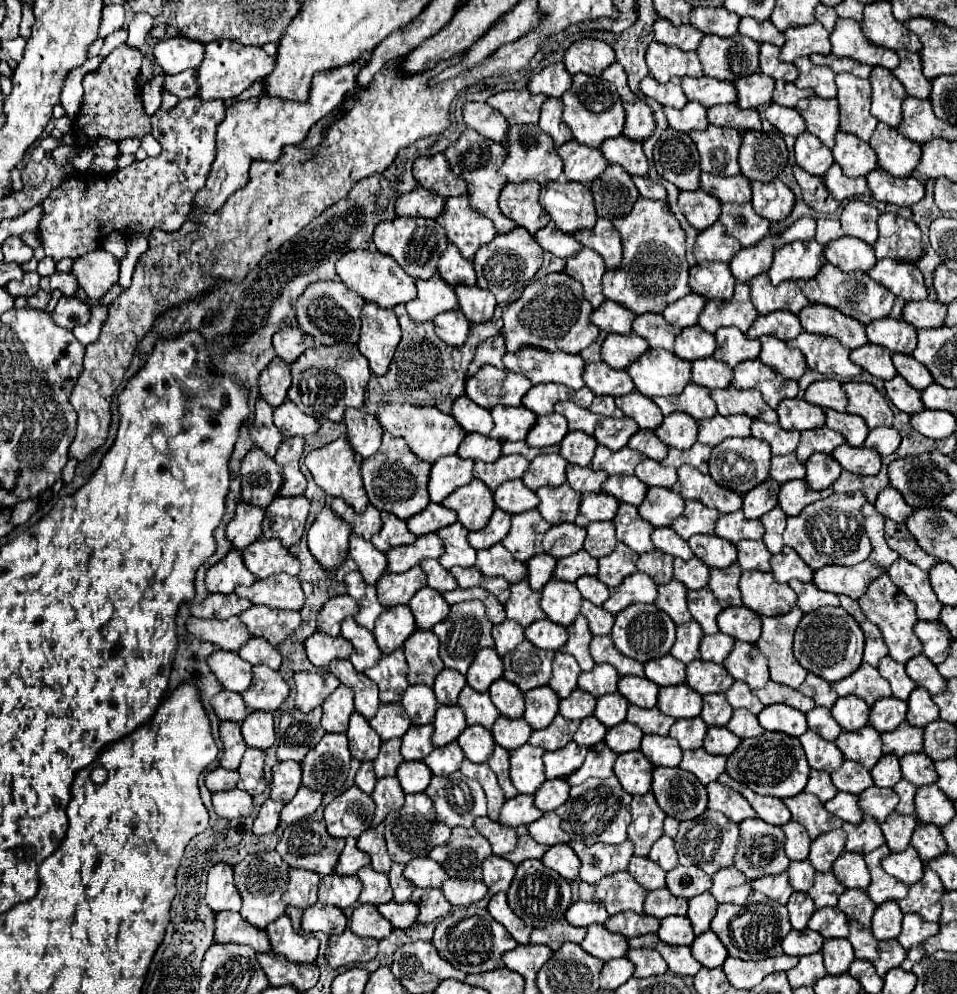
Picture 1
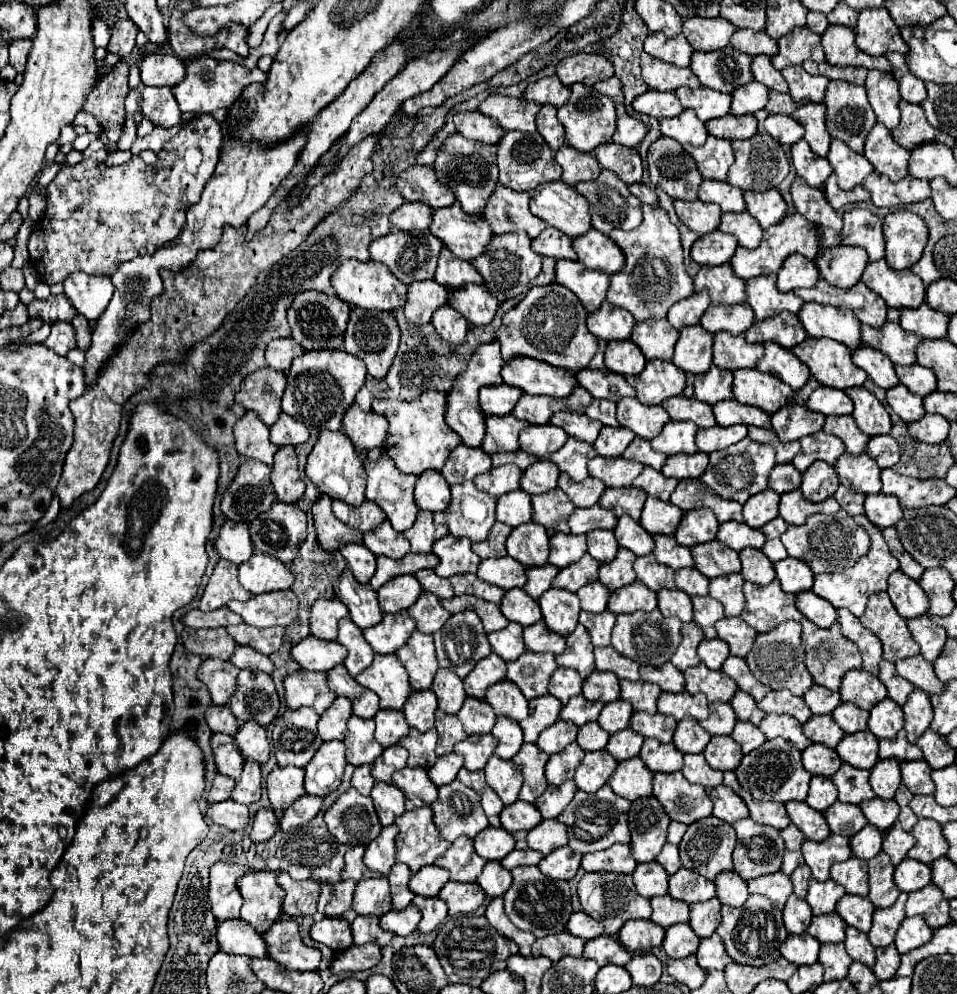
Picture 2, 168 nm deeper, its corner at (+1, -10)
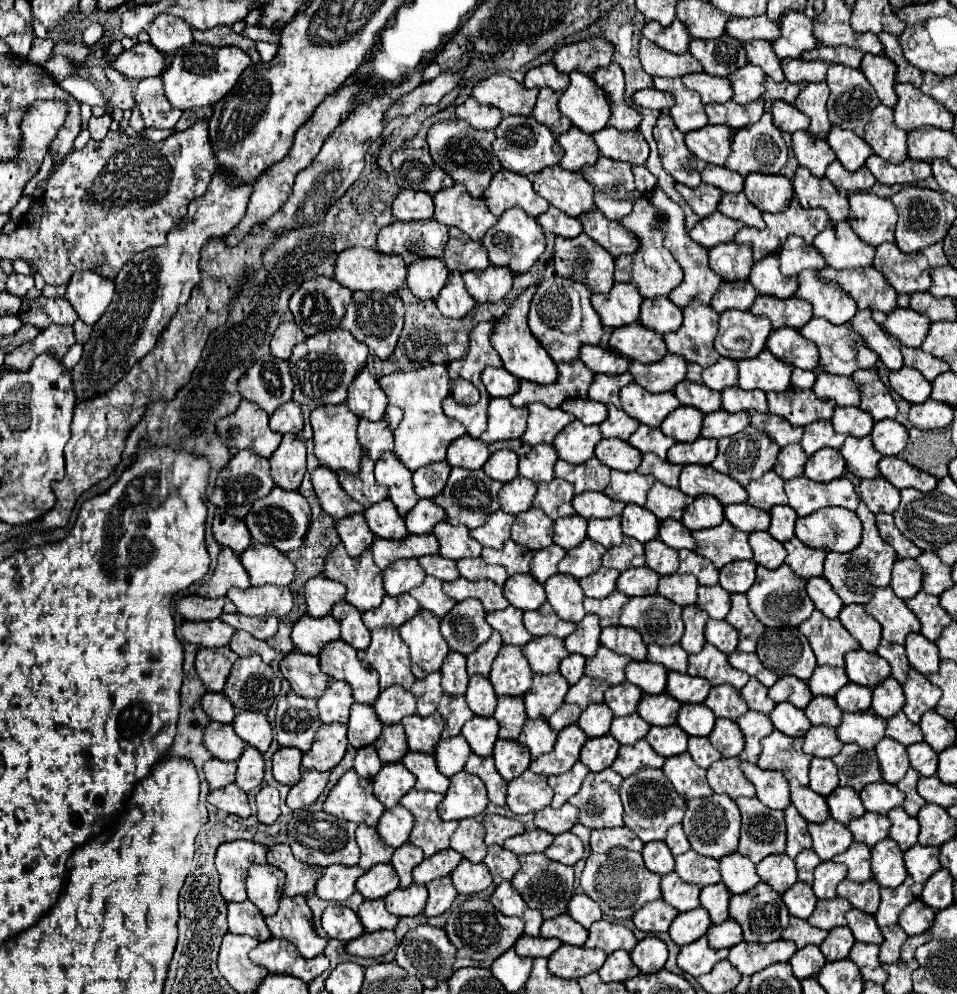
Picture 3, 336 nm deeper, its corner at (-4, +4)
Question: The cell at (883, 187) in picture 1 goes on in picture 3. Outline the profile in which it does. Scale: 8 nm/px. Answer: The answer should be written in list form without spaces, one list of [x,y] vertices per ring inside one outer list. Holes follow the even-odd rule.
[[[871,154],[865,162],[865,166],[871,170],[871,174],[877,178],[877,182],[893,186],[893,184],[915,184],[919,180],[925,180],[931,176],[931,164],[921,160],[905,160],[901,164],[889,164],[875,154]]]

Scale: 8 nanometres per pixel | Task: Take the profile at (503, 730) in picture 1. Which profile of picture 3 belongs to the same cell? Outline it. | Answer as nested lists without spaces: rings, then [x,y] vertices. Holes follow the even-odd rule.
[[[497,696],[497,710],[495,710],[495,720],[499,722],[499,738],[505,740],[517,740],[523,722],[527,718],[525,706],[523,706],[523,696],[511,698],[511,696]]]

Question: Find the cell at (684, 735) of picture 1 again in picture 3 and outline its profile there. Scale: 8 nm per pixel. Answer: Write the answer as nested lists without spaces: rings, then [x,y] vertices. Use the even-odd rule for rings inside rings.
[[[683,704],[677,724],[689,736],[709,736],[715,726],[715,716],[705,704]]]

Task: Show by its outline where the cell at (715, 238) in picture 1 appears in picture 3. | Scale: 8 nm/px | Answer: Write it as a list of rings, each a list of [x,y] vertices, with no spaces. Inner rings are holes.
[[[713,212],[709,218],[701,218],[693,230],[689,230],[689,236],[699,242],[705,248],[713,248],[721,242],[731,242],[733,236],[743,228],[739,220],[731,220],[723,216],[721,212]]]

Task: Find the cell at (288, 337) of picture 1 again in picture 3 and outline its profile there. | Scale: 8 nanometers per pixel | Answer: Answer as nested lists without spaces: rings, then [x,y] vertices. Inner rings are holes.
[[[287,322],[287,324],[281,324],[277,328],[277,332],[273,334],[273,340],[271,340],[271,354],[275,358],[281,358],[281,360],[289,360],[291,352],[293,352],[293,346],[307,340],[307,336],[303,334],[303,330],[295,324],[295,322]]]

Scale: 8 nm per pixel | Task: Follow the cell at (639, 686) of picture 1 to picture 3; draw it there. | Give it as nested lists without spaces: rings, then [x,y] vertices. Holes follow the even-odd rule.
[[[649,660],[629,662],[625,668],[627,680],[639,686],[645,694],[661,694],[667,686],[667,670]]]

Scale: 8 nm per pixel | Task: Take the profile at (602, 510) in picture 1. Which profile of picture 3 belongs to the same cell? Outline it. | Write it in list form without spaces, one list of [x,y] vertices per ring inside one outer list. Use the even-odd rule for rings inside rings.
[[[583,492],[573,498],[573,508],[583,518],[613,518],[625,508],[623,502],[611,500],[603,492]]]

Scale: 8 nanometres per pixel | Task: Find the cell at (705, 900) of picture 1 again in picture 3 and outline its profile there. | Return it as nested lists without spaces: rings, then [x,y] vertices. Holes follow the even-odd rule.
[[[723,882],[713,884],[713,886],[705,886],[701,890],[701,906],[709,912],[713,924],[721,924],[729,918],[729,910],[727,910],[729,898],[731,898],[731,894]]]

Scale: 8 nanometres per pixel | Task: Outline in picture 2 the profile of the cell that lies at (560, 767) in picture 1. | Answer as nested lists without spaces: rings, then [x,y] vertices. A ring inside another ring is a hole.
[[[572,742],[562,754],[554,754],[550,756],[548,764],[546,764],[546,780],[552,786],[560,786],[566,780],[572,780],[574,770],[580,766],[582,758],[584,758],[584,750]]]

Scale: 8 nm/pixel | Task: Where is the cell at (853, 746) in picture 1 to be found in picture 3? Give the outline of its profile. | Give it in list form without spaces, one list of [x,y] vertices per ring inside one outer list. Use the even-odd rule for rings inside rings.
[[[871,710],[867,712],[855,712],[855,714],[843,714],[841,724],[837,726],[837,738],[841,742],[855,742],[865,750],[871,750],[877,746],[881,738],[885,738],[887,720],[879,718]]]

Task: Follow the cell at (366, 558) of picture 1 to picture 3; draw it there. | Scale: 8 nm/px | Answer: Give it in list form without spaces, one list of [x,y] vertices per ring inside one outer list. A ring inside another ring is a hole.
[[[353,514],[353,516],[347,516],[347,520],[339,520],[337,534],[343,546],[347,548],[349,556],[359,556],[367,546],[373,544],[373,538],[375,538],[371,528],[365,524],[363,514]]]

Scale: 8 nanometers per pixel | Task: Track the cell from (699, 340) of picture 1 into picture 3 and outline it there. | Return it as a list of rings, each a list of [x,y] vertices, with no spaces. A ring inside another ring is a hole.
[[[699,300],[689,302],[683,308],[683,324],[677,332],[667,332],[665,344],[671,354],[683,356],[687,362],[695,362],[701,368],[707,368],[717,362],[719,354],[713,348],[717,334],[719,314],[711,306],[701,304]]]

